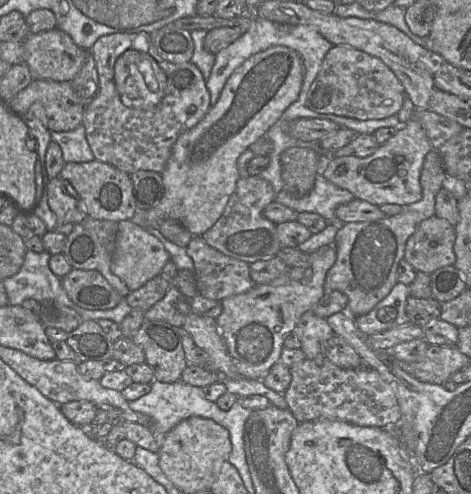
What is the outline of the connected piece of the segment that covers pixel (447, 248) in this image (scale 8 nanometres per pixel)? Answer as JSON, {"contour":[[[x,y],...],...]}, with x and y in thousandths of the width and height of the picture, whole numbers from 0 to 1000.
{"contour":[[[926,435],[898,445],[866,482],[858,524],[883,547],[907,555],[964,536],[966,457]]]}

